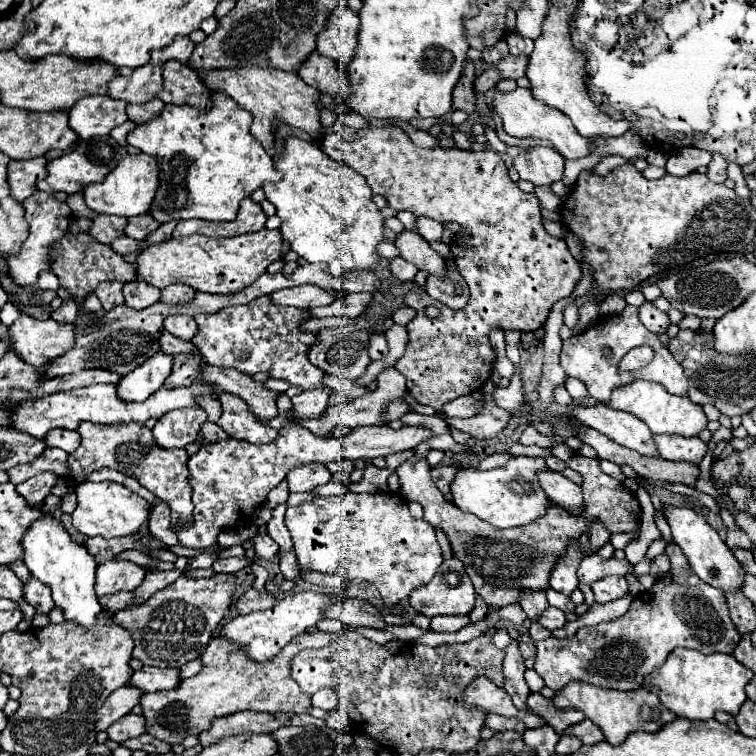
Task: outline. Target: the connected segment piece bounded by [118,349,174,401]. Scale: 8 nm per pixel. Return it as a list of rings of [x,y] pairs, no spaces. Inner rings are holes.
[[[162,349],[156,351],[142,365],[138,365],[134,371],[122,377],[122,381],[118,383],[118,395],[130,401],[148,399],[158,387],[164,385],[172,371],[172,363],[172,355],[164,353]]]

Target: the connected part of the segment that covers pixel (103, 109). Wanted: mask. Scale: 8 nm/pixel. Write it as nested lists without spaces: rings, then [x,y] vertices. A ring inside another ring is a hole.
[[[100,95],[82,99],[82,103],[76,103],[68,111],[68,115],[70,115],[70,127],[84,141],[108,135],[114,127],[122,125],[128,119],[126,103]]]

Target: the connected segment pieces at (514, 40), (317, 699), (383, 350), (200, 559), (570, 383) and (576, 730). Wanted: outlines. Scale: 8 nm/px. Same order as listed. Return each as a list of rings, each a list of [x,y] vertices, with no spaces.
[[[510,33],[510,35],[506,37],[506,43],[508,43],[512,55],[530,55],[530,53],[532,53],[532,45],[534,45],[532,39],[522,37],[522,35],[518,35],[518,33]]]
[[[322,689],[322,691],[312,695],[312,705],[320,707],[320,709],[326,709],[326,711],[332,711],[332,709],[340,707],[340,699],[338,699],[334,689]]]
[[[372,333],[370,335],[370,345],[368,345],[368,355],[370,359],[384,359],[388,353],[388,343],[382,333]]]
[[[220,546],[220,550],[218,550],[217,552],[214,552],[212,554],[208,554],[208,553],[204,552],[196,557],[190,558],[188,567],[186,569],[211,568],[214,561],[217,560],[217,556],[219,555],[219,553],[225,549],[226,549],[225,547]]]
[[[572,377],[566,379],[565,388],[574,400],[581,399],[588,395],[585,384]]]
[[[584,719],[582,723],[578,723],[578,725],[574,725],[574,727],[568,727],[568,729],[564,731],[564,735],[574,735],[574,737],[578,737],[584,745],[596,745],[596,743],[604,741],[602,731],[600,731],[590,719]]]

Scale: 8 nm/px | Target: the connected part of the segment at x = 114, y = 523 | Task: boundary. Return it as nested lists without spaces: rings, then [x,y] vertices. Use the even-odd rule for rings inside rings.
[[[102,481],[102,483],[80,483],[76,487],[78,495],[78,507],[72,513],[72,525],[84,533],[86,537],[122,537],[122,535],[132,535],[148,521],[150,515],[150,503],[142,499],[140,495],[132,493],[128,487],[114,483],[114,481]]]

